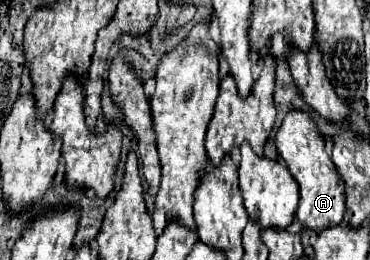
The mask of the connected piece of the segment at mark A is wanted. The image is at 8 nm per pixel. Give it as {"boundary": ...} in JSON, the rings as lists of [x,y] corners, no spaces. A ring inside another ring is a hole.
{"boundary":[[[291,109],[277,131],[275,145],[289,173],[299,183],[301,201],[297,207],[297,219],[303,223],[303,227],[319,231],[329,225],[341,223],[345,217],[345,187],[343,187],[343,181],[339,179],[335,163],[331,161],[325,149],[325,139],[319,133],[315,119],[305,111]]]}

